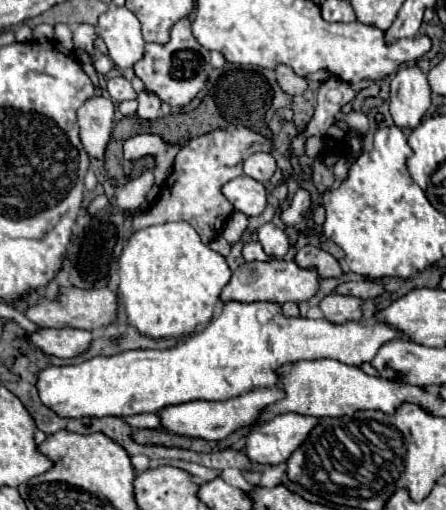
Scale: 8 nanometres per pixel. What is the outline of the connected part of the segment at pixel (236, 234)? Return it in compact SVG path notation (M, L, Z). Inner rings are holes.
M235 211L235 213L227 219L221 235L223 235L223 239L227 239L229 243L237 243L237 241L241 241L247 225L249 225L249 217L247 217L245 213L241 213L241 211Z

